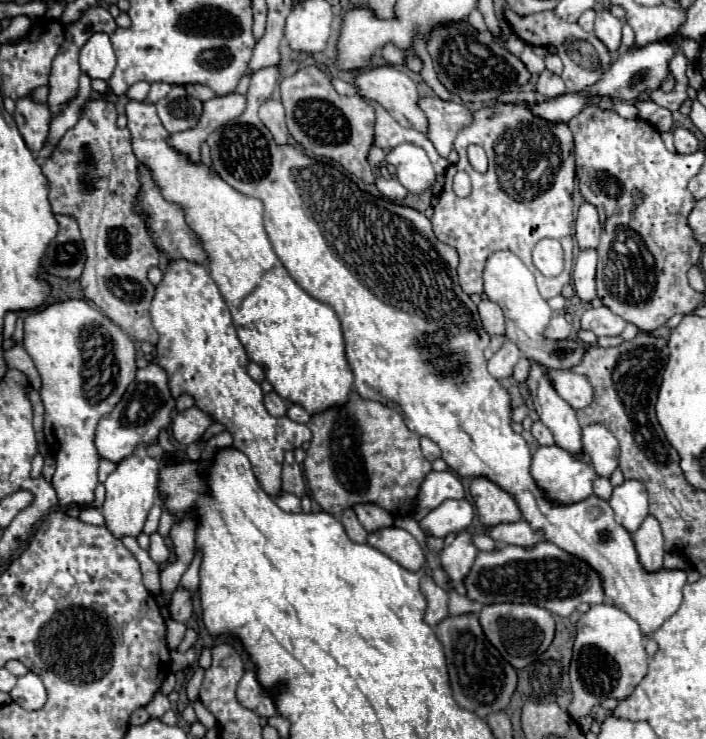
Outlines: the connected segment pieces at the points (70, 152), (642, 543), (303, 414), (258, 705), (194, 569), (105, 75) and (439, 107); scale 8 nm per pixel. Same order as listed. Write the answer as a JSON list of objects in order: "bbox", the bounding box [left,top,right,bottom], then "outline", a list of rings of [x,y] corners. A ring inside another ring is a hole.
[{"bbox":[43,99,161,343],"outline":[[[89,99],[81,111],[75,127],[71,127],[59,141],[51,159],[43,163],[43,175],[49,181],[49,201],[53,213],[65,213],[79,221],[81,237],[87,251],[85,269],[79,277],[81,289],[89,301],[93,301],[115,325],[119,325],[135,341],[157,343],[157,331],[151,325],[149,305],[155,295],[155,285],[147,279],[147,271],[159,265],[161,253],[151,243],[145,219],[133,211],[135,195],[139,191],[137,157],[133,153],[133,141],[129,129],[117,129],[115,105],[105,99]]]},{"bbox":[633,515,663,571],"outline":[[[647,515],[641,527],[633,533],[633,541],[639,553],[639,561],[647,571],[657,571],[663,567],[663,533],[659,521],[653,515]]]},{"bbox":[287,405,311,423],"outline":[[[289,405],[287,417],[289,417],[291,421],[297,421],[297,423],[307,423],[307,421],[311,419],[311,415],[309,415],[301,405]]]},{"bbox":[237,669,277,717],"outline":[[[249,669],[245,671],[243,679],[239,681],[239,687],[237,687],[237,699],[243,707],[263,715],[263,717],[273,717],[277,715],[277,705],[275,705],[275,697],[273,693],[267,693],[259,679],[257,679],[257,671],[255,669]]]},{"bbox":[181,551,203,593],"outline":[[[197,551],[195,557],[193,557],[193,561],[191,561],[191,565],[189,565],[189,569],[185,571],[185,575],[181,579],[181,587],[189,589],[191,593],[195,593],[197,587],[199,587],[199,567],[201,567],[201,559],[203,559],[201,557],[201,551]]]},{"bbox":[79,33,115,81],"outline":[[[95,33],[81,49],[79,65],[81,65],[81,71],[87,73],[91,79],[109,81],[115,69],[115,53],[109,43],[109,35]]]},{"bbox":[419,97,473,157],"outline":[[[421,97],[419,105],[429,121],[427,139],[435,145],[441,157],[447,157],[457,133],[473,123],[473,111],[465,103],[443,101],[439,97]]]}]

